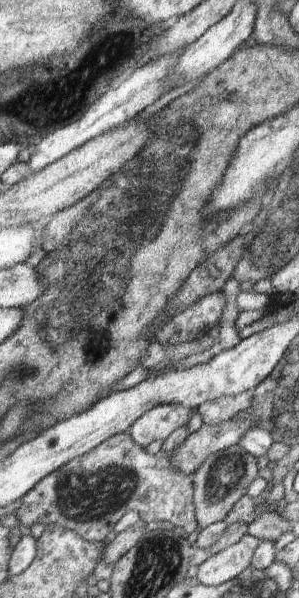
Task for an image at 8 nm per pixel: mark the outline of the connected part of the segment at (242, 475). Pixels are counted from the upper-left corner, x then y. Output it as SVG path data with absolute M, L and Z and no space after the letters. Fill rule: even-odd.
M239 445L222 450L208 464L203 464L193 475L193 506L195 518L202 529L222 521L232 506L246 495L250 484L257 478L257 459L245 452Z

